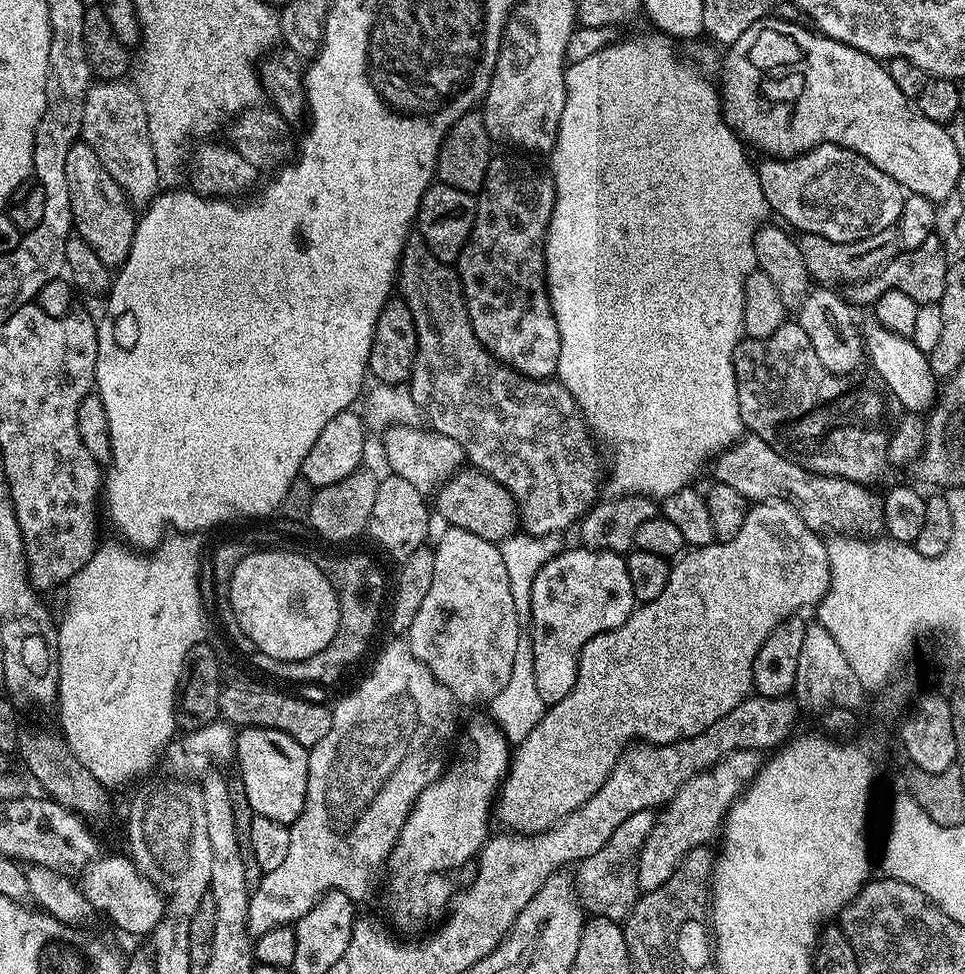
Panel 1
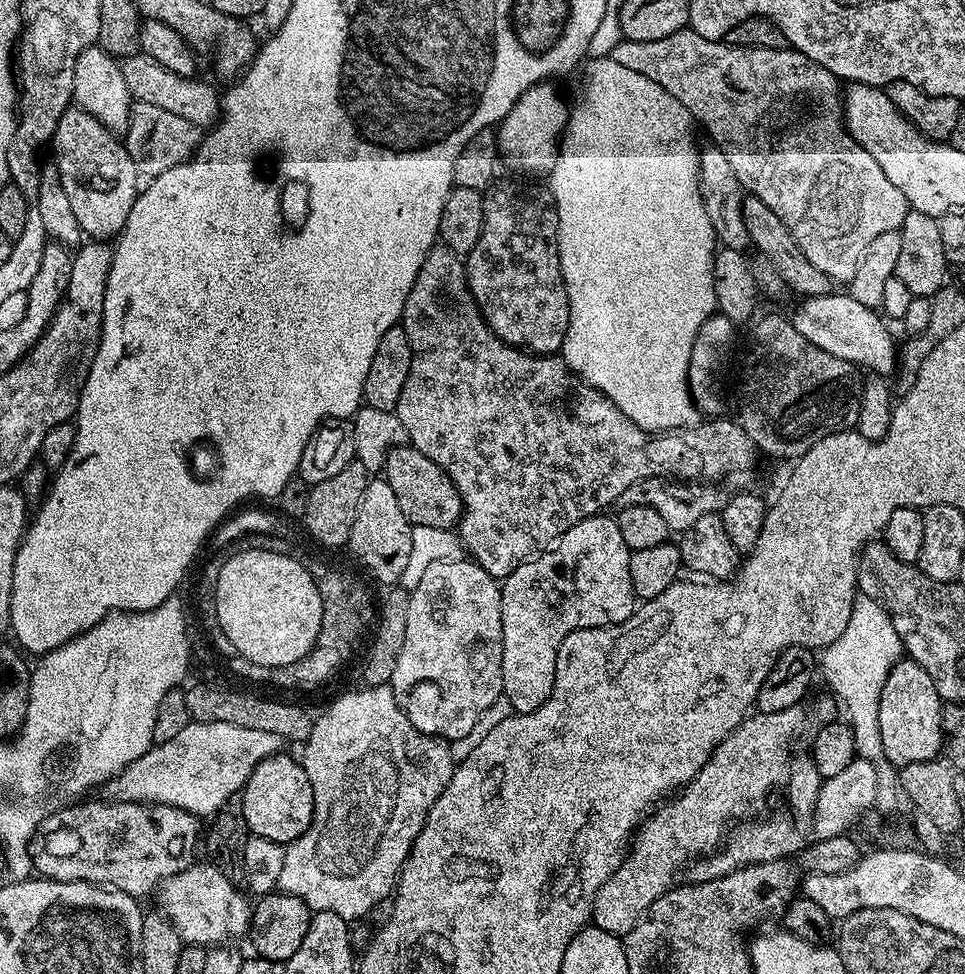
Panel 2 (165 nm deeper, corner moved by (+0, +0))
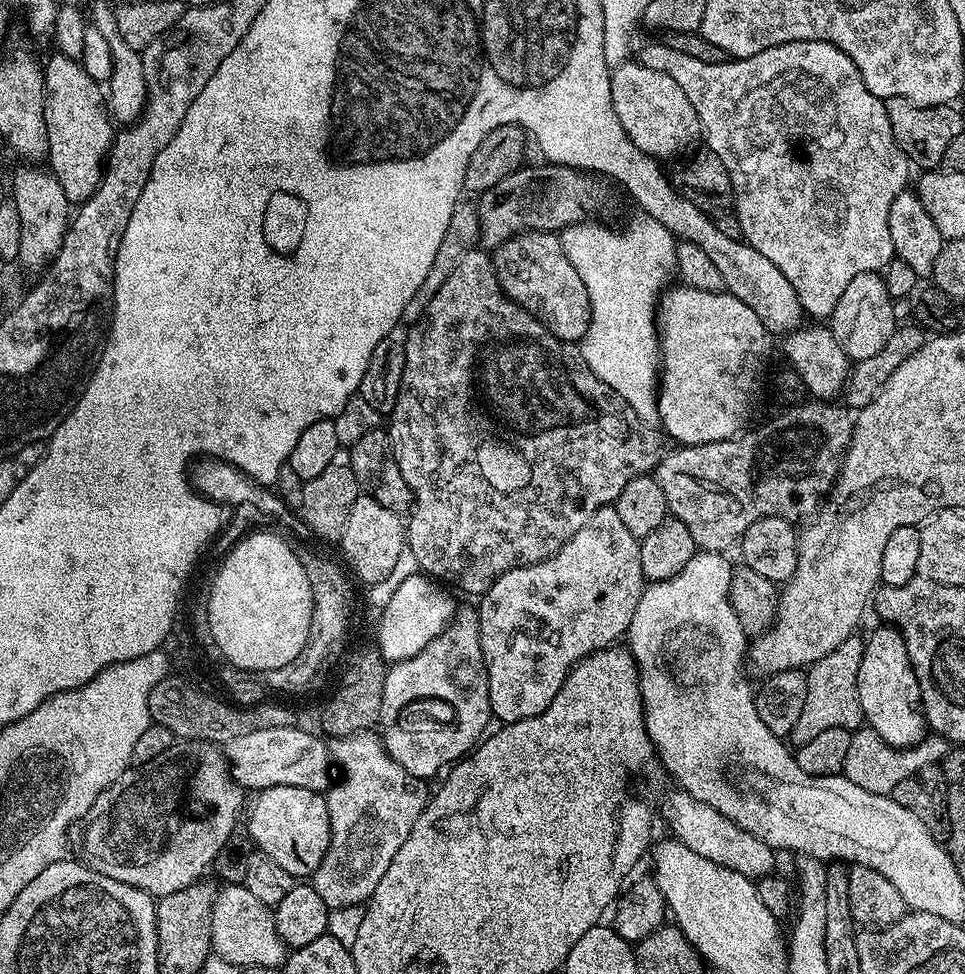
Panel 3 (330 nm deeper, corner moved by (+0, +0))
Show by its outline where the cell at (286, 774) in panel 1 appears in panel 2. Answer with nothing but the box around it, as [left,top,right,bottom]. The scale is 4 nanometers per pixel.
[242,754,314,846]

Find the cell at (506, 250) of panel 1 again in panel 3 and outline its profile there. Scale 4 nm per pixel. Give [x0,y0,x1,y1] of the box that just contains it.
[491,232,592,342]

